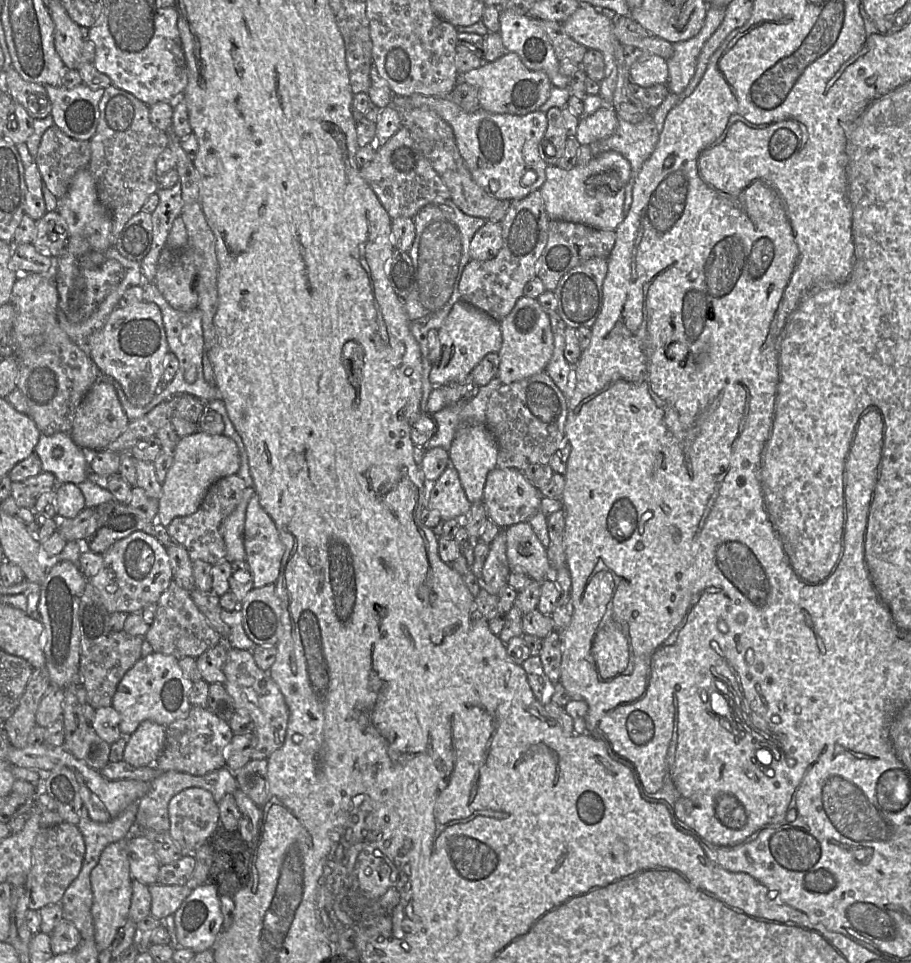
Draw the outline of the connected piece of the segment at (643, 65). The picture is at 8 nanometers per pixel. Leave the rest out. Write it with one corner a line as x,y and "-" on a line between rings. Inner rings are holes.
658,55
642,56
630,68
630,82
641,87
650,87
656,84
667,85
668,79
667,62

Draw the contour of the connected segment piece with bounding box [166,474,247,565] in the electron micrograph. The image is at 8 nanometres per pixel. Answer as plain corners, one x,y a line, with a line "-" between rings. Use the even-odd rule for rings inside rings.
237,475
226,476
214,482
208,489
200,507
187,516
175,517
166,527
173,541
182,545
192,561
201,560
216,565
226,560
226,546
221,533
221,526
241,501
245,482

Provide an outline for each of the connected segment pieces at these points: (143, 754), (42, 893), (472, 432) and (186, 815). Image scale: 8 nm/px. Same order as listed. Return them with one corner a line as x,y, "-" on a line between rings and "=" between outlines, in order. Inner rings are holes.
150,720
141,722
130,735
123,761
136,768
154,765
164,748
165,739
165,726
=
62,822
41,827
32,847
32,863
25,889
27,906
39,911
49,904
58,904
69,885
79,875
85,856
85,842
77,825
=
464,424
458,428
448,450
450,466
458,473
461,485
471,504
483,501
488,473
497,467
498,444
486,424
=
198,787
187,788
169,802
169,834
184,854
192,854
218,830
219,807
212,794

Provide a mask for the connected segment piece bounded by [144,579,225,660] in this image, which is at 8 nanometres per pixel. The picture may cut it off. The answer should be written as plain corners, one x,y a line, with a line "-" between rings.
174,579
161,595
153,623
144,638
155,653
172,655
178,660
184,657
197,658
206,650
225,642
199,611
190,592
179,586

